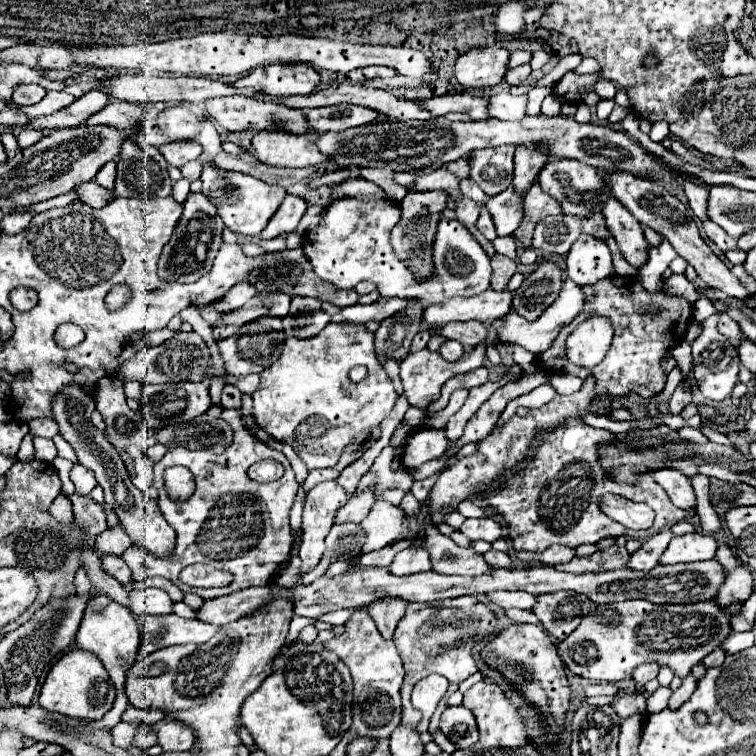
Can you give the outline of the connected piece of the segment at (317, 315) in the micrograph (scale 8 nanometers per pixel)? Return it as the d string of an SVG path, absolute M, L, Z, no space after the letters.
M293 296L291 310L287 318L283 318L285 332L289 336L309 338L309 334L317 334L321 328L325 328L331 322L331 316L323 310L323 302L317 298L307 296Z

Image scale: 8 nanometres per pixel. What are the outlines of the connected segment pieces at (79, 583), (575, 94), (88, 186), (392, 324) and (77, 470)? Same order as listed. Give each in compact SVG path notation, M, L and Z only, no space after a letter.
M79 568L77 574L75 574L75 586L77 586L77 592L79 594L87 594L87 592L93 592L95 588L89 584L89 578L85 576L85 570Z
M569 71L555 86L555 96L563 98L563 100L579 100L579 90L581 88L593 90L593 86L595 86L595 74L579 76L579 74L573 74L573 71Z
M85 182L83 186L79 186L77 194L79 194L81 200L83 200L85 204L89 204L91 208L105 208L105 206L115 198L111 190L101 188L101 186L95 184L95 182Z
M413 300L407 310L387 318L387 322L381 322L379 330L375 332L375 354L381 364L385 364L387 360L401 362L409 354L413 336L423 330L421 316L421 300Z
M75 464L73 470L71 470L71 480L75 484L75 494L81 494L81 496L89 496L91 490L97 486L97 480L95 476L91 474L91 470Z

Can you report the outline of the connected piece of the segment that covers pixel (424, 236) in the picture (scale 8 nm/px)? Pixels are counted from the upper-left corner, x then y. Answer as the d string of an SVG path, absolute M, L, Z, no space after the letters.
M409 192L407 198L401 202L403 206L403 218L397 222L397 226L391 230L391 244L395 254L411 266L411 270L417 274L419 280L429 278L433 274L431 268L431 246L433 236L437 230L437 220L441 218L441 210L445 208L447 194L445 192Z

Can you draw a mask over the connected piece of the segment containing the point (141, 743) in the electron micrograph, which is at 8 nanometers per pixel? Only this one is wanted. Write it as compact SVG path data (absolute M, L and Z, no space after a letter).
M143 722L137 726L137 732L135 732L135 746L139 748L151 748L155 744L155 730L153 730L153 724L151 722Z

